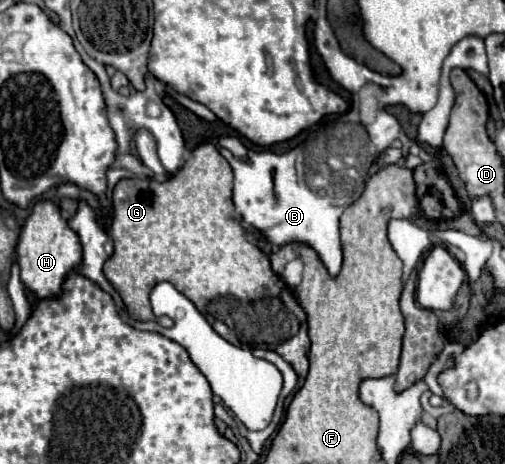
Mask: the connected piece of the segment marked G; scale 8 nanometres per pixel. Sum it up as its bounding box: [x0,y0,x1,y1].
[103,143,309,385]

